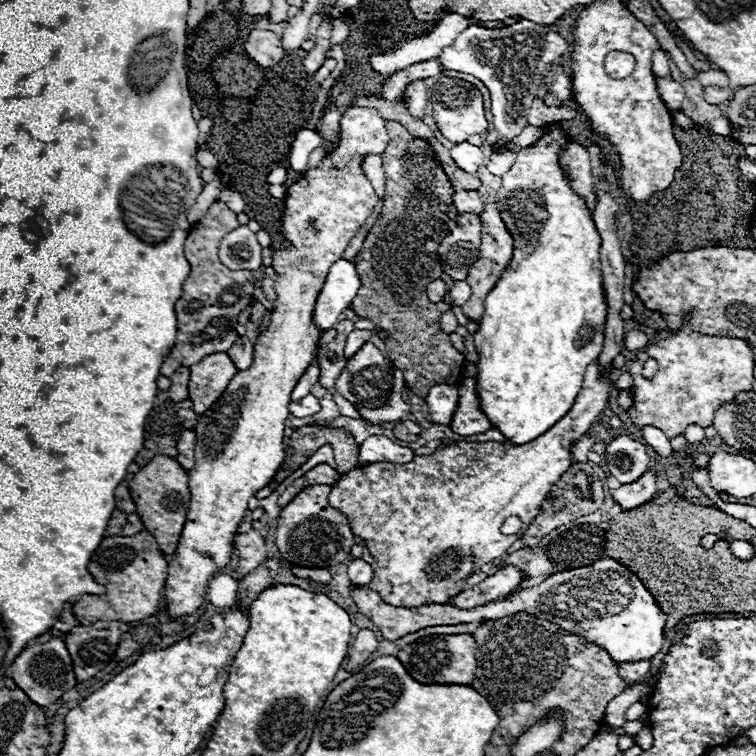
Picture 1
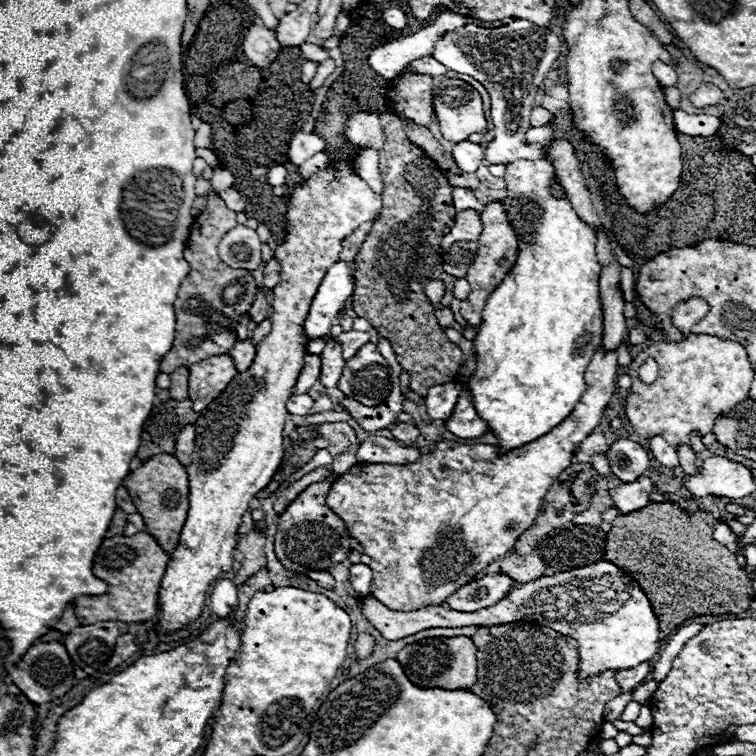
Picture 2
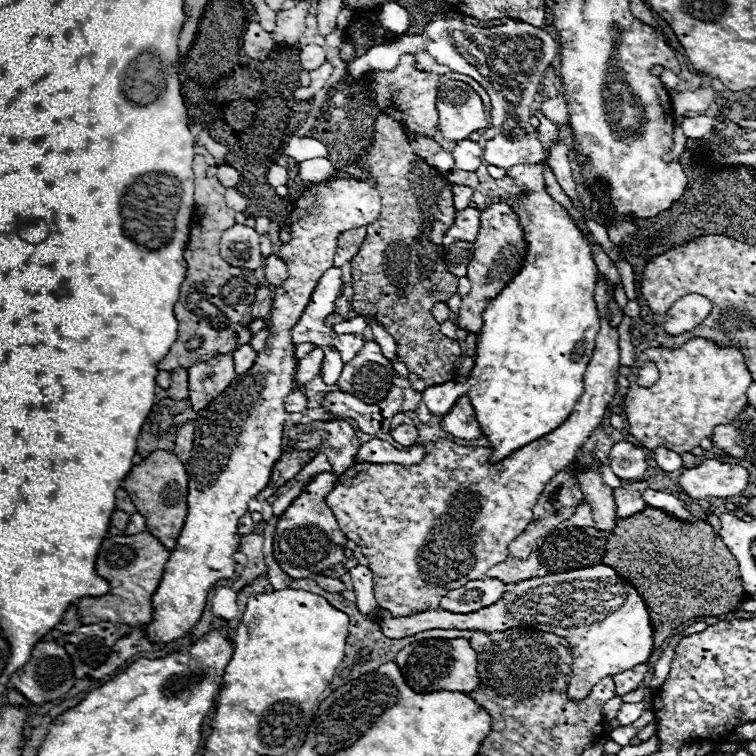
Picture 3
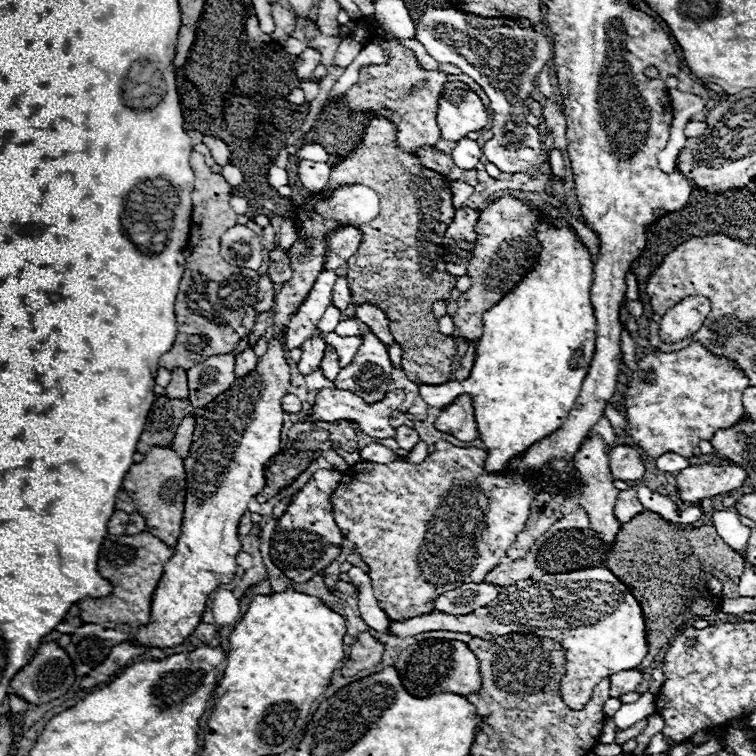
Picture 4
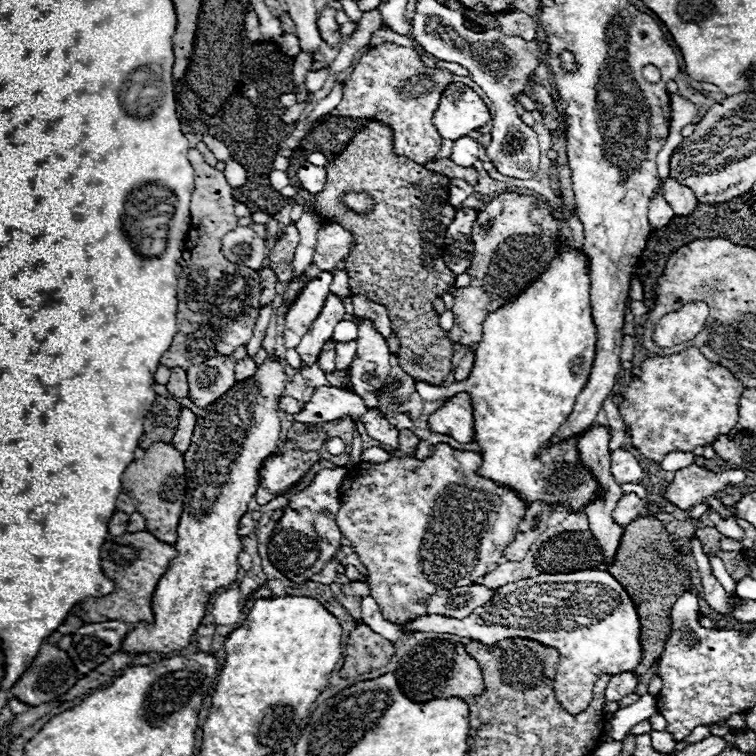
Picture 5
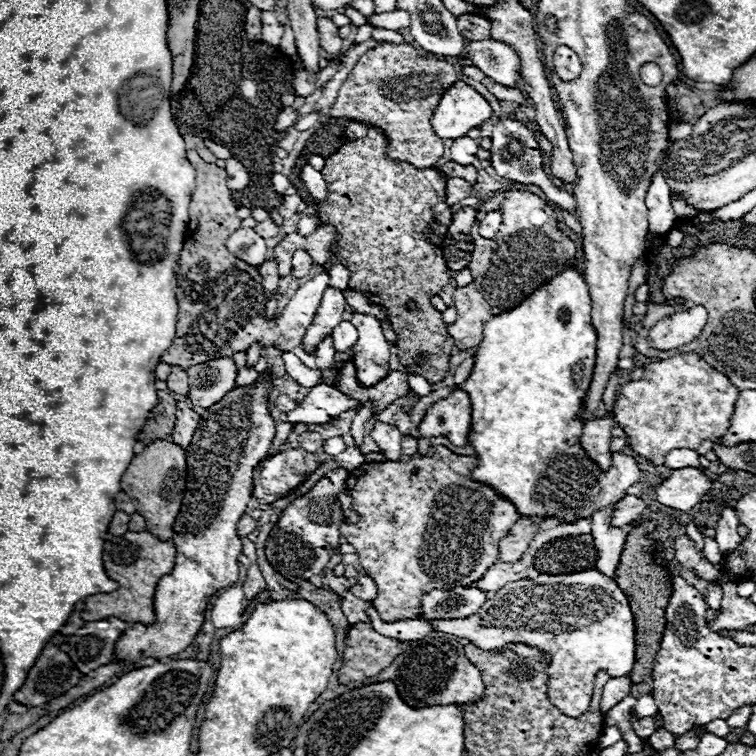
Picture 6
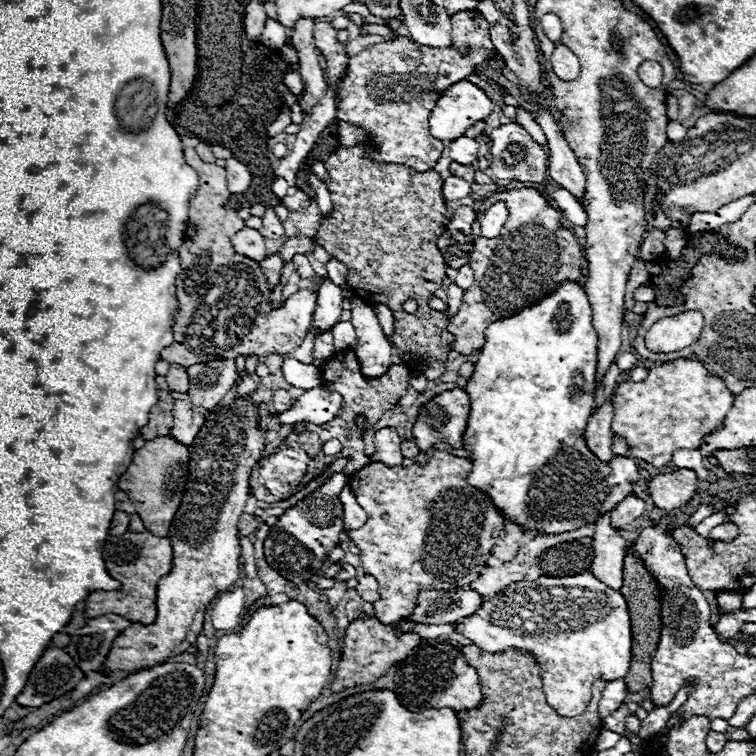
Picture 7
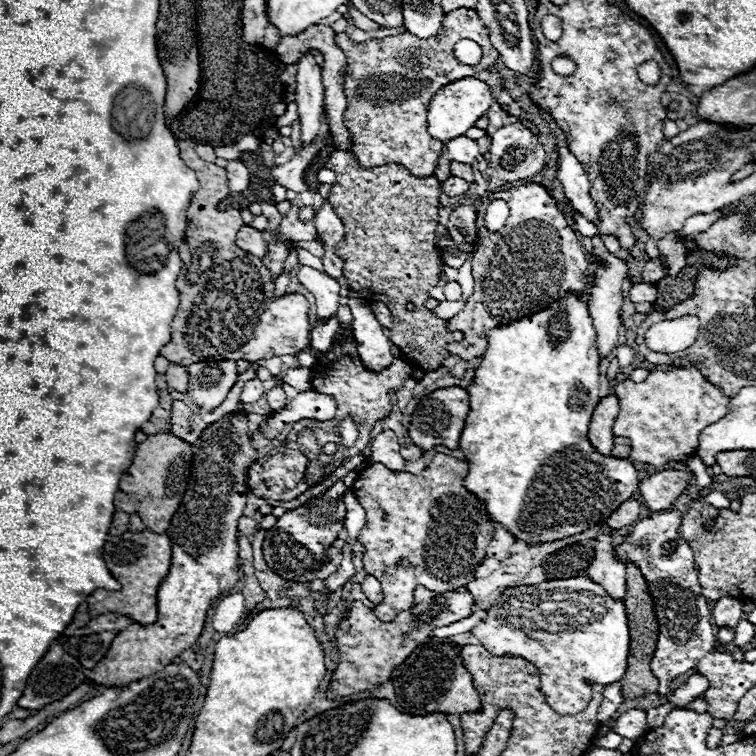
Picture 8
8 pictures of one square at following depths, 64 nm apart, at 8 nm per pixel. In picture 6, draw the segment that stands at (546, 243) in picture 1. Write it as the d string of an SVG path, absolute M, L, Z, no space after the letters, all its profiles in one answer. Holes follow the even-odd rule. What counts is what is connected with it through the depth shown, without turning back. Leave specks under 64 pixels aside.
M568 266L554 274L528 294L514 310L496 314L484 326L484 340L476 348L474 368L466 382L458 384L458 390L470 394L472 400L472 430L468 442L476 448L480 458L472 478L488 482L496 492L514 502L522 516L560 516L566 522L578 518L590 518L594 510L612 506L624 498L626 488L640 480L638 462L622 452L614 454L614 466L608 472L600 472L598 466L582 452L580 434L582 422L576 420L576 412L586 396L594 374L596 360L596 330L590 322L590 294L584 274L578 266ZM410 374L410 376L408 376L408 384L410 384L410 390L416 392L418 396L428 396L428 394L432 392L430 382L424 380L424 378L418 376L418 374Z

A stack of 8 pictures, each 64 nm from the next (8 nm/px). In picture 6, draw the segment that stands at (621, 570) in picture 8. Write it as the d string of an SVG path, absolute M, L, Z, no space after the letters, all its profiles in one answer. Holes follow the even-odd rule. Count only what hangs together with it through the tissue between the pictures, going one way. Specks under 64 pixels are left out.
M614 506L596 510L590 520L592 520L592 536L594 536L594 544L598 550L598 560L596 560L596 570L600 570L602 574L608 574L610 578L614 578L614 570L618 568L620 562L620 554L624 548L624 540L626 540L626 532L612 526L610 516L612 516Z

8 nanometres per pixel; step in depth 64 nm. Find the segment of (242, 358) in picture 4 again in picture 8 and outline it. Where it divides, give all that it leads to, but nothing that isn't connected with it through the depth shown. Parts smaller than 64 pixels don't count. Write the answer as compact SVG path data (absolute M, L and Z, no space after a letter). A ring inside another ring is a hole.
M252 378L252 380L248 380L248 382L244 384L244 388L242 388L242 394L240 394L240 400L242 400L244 404L248 404L248 402L254 402L254 400L258 400L262 394L264 394L262 380L258 380L258 378Z

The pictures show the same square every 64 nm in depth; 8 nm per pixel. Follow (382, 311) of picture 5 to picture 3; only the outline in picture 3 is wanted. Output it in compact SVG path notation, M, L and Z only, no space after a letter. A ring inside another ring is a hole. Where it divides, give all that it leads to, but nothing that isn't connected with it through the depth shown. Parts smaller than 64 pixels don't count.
M368 320L368 324L370 324L372 332L374 332L374 340L382 346L382 348L380 348L382 354L384 354L390 362L394 362L394 358L396 358L396 342L394 342L394 338L392 338L390 334L386 334L384 328L378 326L378 324L374 324L372 320Z

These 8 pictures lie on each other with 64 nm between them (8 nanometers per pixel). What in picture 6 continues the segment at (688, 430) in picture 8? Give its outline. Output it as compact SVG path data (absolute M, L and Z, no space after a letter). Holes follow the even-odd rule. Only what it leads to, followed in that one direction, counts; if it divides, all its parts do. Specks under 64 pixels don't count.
M682 352L668 360L644 366L644 376L618 390L614 404L616 424L626 432L632 450L652 464L662 466L674 448L696 450L704 440L716 440L730 428L730 416L740 390L728 376L714 370L694 352Z

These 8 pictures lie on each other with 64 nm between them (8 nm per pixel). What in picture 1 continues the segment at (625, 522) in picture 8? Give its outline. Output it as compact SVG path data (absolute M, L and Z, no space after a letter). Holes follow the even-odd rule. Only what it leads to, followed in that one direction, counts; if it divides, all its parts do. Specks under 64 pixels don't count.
M648 470L636 482L622 484L620 488L612 490L614 500L622 506L622 510L632 510L634 506L648 502L654 494L656 494L656 474L652 470Z

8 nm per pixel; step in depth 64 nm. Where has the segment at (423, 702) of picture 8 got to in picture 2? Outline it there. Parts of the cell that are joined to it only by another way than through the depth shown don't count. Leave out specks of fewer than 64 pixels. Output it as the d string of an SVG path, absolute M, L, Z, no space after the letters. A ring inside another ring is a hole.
M468 636L424 638L402 648L396 660L404 666L410 682L420 688L462 688L468 690L476 682L476 646Z

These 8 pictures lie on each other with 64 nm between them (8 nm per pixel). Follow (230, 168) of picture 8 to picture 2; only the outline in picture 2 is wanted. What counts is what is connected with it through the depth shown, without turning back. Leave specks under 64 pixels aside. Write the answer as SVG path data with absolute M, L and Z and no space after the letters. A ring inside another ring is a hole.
M216 168L214 170L214 178L212 178L212 186L220 192L220 190L226 190L226 188L231 188L234 184L234 176L232 172L224 170L224 168Z

